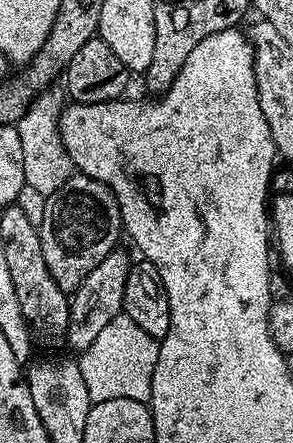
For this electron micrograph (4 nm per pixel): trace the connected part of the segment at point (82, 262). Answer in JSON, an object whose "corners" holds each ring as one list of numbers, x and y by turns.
{"corners":[[79,172,73,173,70,180,66,180,66,184,62,184,62,188,58,188,58,192,47,195,45,200,45,208,43,209,43,217,40,226,38,227,42,244,43,259,46,260,46,268,50,270,51,276,58,288,66,295,71,295,80,287,82,280,86,280,86,276,90,276,90,272,94,272,94,264,102,264,102,260,106,260,106,256,111,250,117,249,119,238,122,238,122,223,120,220,120,209,118,208,118,200,114,196,112,189,106,184,102,184,98,180,94,180,90,176]]}

